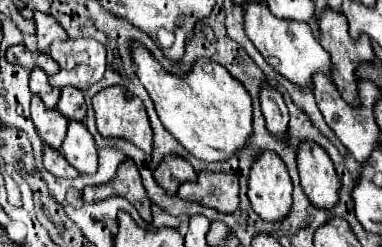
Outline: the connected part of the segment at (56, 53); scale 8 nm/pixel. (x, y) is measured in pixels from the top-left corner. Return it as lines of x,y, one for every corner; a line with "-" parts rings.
91,38
79,40
55,40
49,54
61,66
57,74
49,76
53,88
75,86
87,90
91,84
99,82
105,72
105,46

